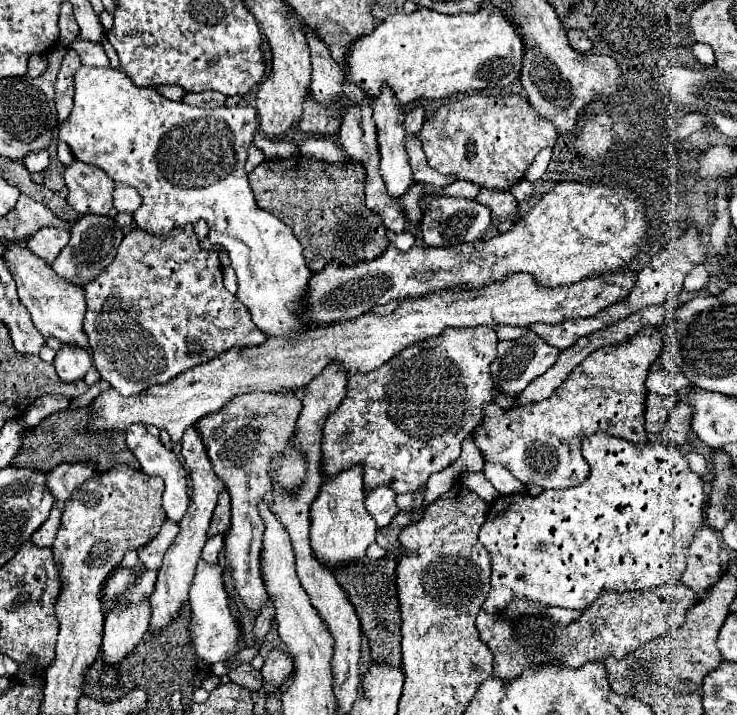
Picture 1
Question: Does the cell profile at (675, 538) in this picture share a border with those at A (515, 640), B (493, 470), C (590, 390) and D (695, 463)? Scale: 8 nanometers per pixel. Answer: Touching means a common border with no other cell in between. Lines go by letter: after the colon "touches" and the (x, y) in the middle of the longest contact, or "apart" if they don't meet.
A: touches (622, 591)
B: touches (510, 494)
C: touches (587, 462)
D: touches (692, 470)

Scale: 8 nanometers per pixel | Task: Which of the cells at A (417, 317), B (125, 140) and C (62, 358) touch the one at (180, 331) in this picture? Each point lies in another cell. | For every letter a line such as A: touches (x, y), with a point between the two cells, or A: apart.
A: touches (185, 370)
B: touches (251, 316)
C: touches (91, 357)

